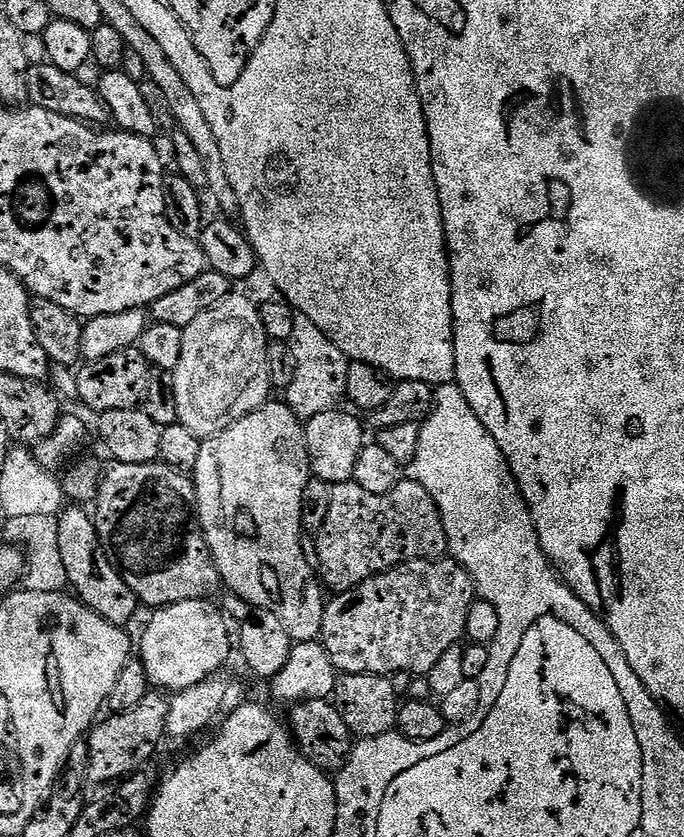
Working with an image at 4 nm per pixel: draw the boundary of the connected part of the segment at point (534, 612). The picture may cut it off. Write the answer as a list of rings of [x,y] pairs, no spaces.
[[[456,383],[444,384],[435,389],[436,402],[432,405],[432,412],[420,424],[420,437],[418,438],[418,454],[414,454],[414,462],[410,466],[411,475],[416,479],[423,488],[428,491],[430,498],[434,498],[434,502],[440,511],[440,517],[444,523],[446,530],[446,538],[448,539],[448,552],[451,559],[455,560],[457,564],[462,565],[466,571],[472,576],[472,582],[476,585],[476,595],[481,600],[485,600],[494,606],[497,612],[504,612],[504,624],[512,624],[512,628],[529,628],[534,626],[534,622],[538,618],[546,618],[553,616],[558,618],[558,622],[566,622],[573,630],[582,632],[590,642],[594,642],[596,650],[600,652],[600,660],[604,660],[604,636],[600,636],[600,632],[604,632],[608,626],[597,613],[593,612],[577,598],[572,589],[564,583],[559,572],[552,566],[548,555],[542,550],[540,539],[536,533],[536,527],[532,521],[532,515],[528,509],[528,503],[522,498],[518,482],[514,478],[514,474],[510,470],[510,466],[506,462],[506,458],[502,454],[502,450],[498,446],[498,442],[494,442],[494,438],[486,430],[486,426],[482,426],[482,422],[478,418],[478,414],[474,414],[474,410],[470,410],[470,402],[466,402],[466,394],[462,394],[462,390]]]

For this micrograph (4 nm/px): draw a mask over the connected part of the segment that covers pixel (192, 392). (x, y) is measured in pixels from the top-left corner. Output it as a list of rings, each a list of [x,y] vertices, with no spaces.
[[[233,294],[218,306],[198,314],[194,322],[184,329],[182,338],[182,358],[178,358],[174,378],[174,402],[178,402],[178,423],[186,430],[194,430],[201,438],[217,436],[234,422],[246,418],[254,410],[269,403],[274,389],[270,382],[270,370],[266,366],[266,354],[270,343],[266,330],[262,326],[259,307],[251,304],[244,296]]]

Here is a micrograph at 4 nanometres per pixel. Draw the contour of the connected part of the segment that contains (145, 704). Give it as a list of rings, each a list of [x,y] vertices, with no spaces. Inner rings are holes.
[[[149,690],[146,698],[134,710],[117,712],[109,715],[109,720],[101,719],[91,729],[87,737],[88,774],[96,786],[108,786],[119,782],[125,776],[131,776],[145,767],[144,764],[156,752],[156,747],[166,740],[166,714],[168,713],[169,697],[160,690]]]

